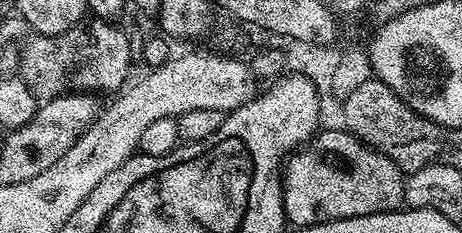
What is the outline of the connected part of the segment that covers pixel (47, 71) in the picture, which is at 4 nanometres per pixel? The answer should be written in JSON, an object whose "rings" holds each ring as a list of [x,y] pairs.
{"rings":[[[92,16],[74,25],[69,31],[65,31],[59,37],[40,36],[39,57],[35,57],[34,36],[28,35],[23,38],[19,49],[19,72],[18,76],[29,88],[35,92],[40,102],[50,101],[52,97],[61,97],[72,88],[78,87],[83,91],[95,91],[100,89],[103,93],[115,95],[128,84],[127,72],[131,69],[131,41],[118,29],[118,24],[103,20],[102,17]]]}

